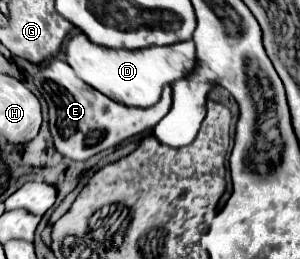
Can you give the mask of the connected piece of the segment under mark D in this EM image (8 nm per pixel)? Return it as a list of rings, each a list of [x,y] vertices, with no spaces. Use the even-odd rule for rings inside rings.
[[[74,34],[66,48],[66,62],[74,68],[74,72],[92,88],[104,92],[110,100],[116,100],[124,106],[140,106],[148,108],[160,100],[160,92],[172,80],[186,76],[196,64],[196,47],[192,40],[184,40],[180,44],[168,46],[150,46],[140,50],[126,48],[108,48],[102,44],[94,44],[86,34]]]

